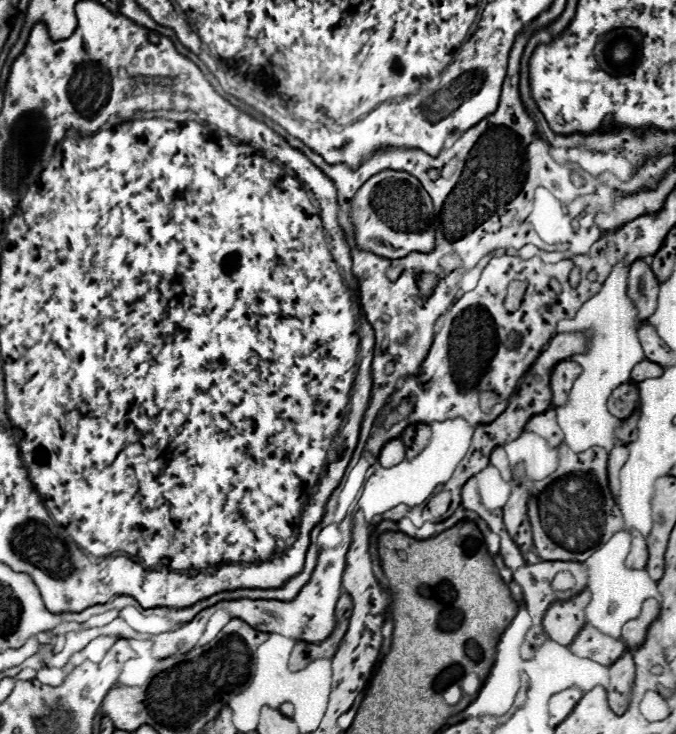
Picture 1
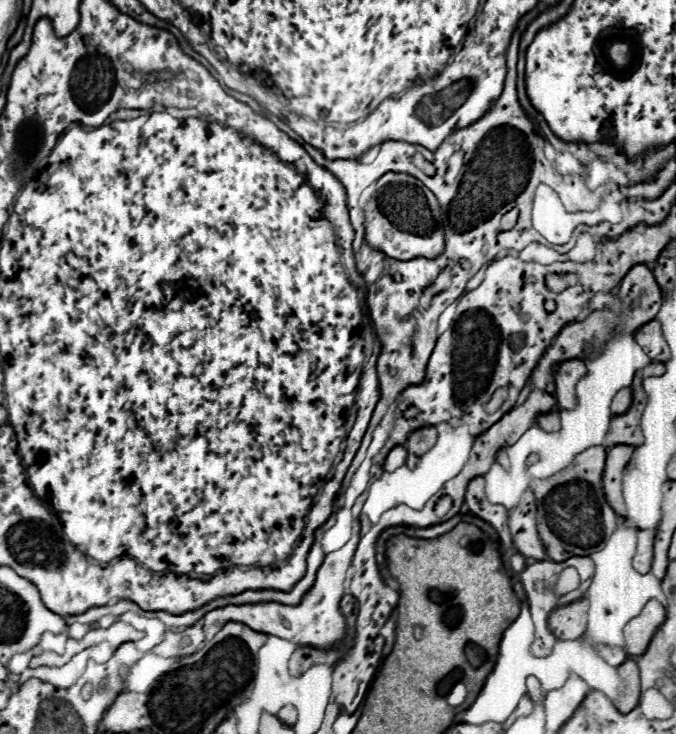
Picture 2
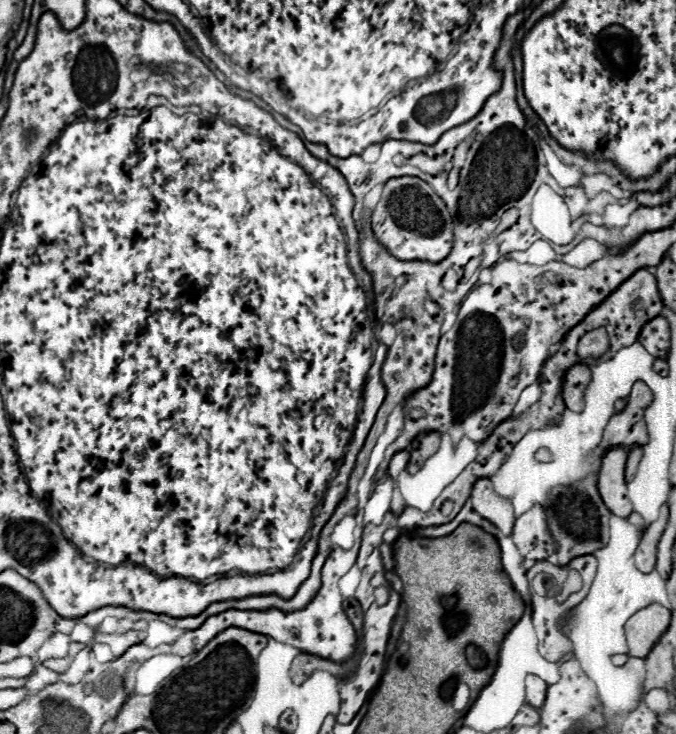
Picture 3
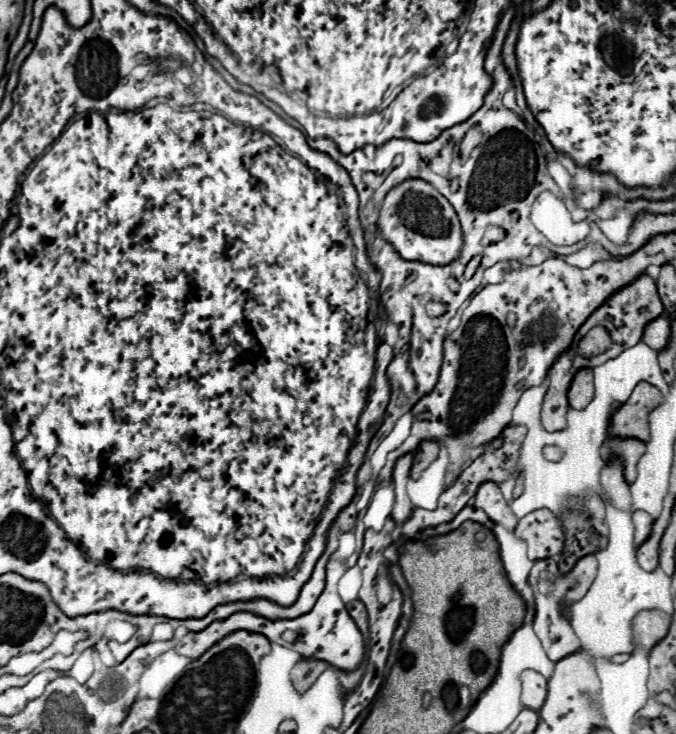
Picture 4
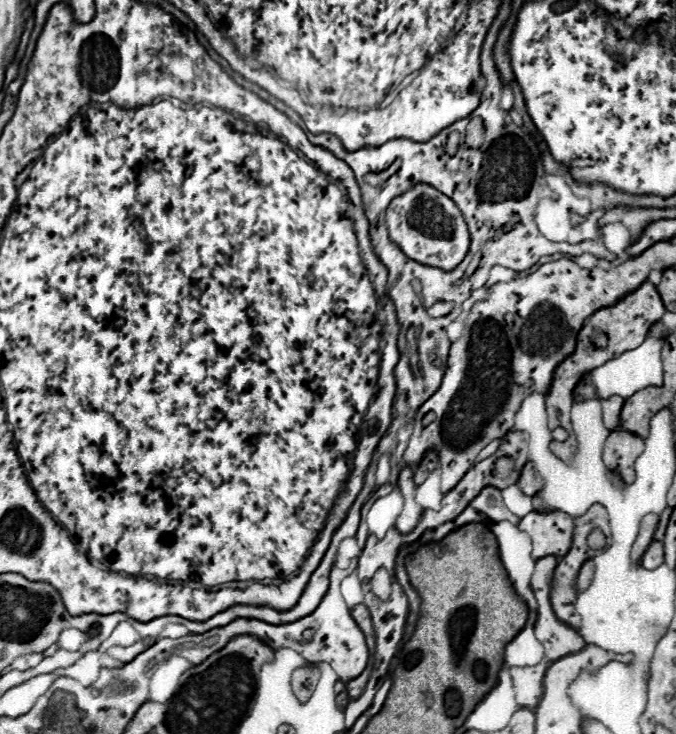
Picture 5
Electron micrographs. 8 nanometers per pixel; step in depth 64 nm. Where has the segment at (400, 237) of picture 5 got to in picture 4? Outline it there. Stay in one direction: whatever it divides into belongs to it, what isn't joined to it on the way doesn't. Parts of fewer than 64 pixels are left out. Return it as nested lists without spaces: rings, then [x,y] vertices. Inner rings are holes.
[[[416,178],[406,180],[388,192],[380,210],[378,226],[382,236],[398,250],[404,260],[410,262],[446,266],[460,256],[464,246],[462,226],[452,204],[428,182]]]

